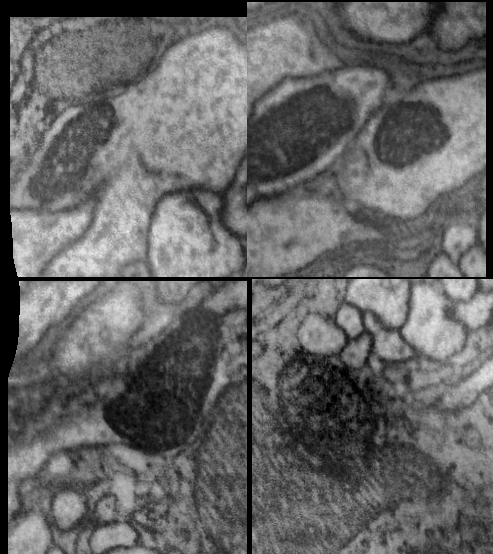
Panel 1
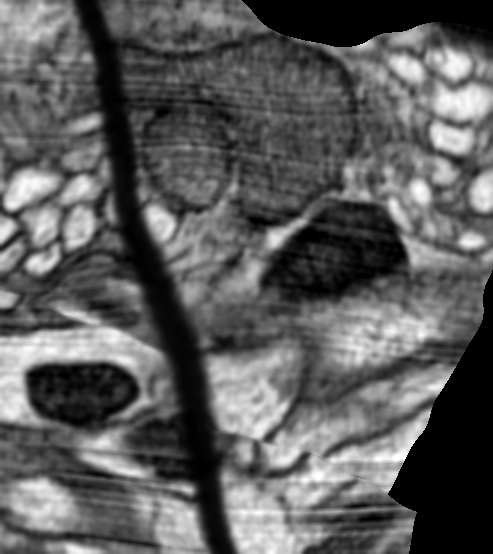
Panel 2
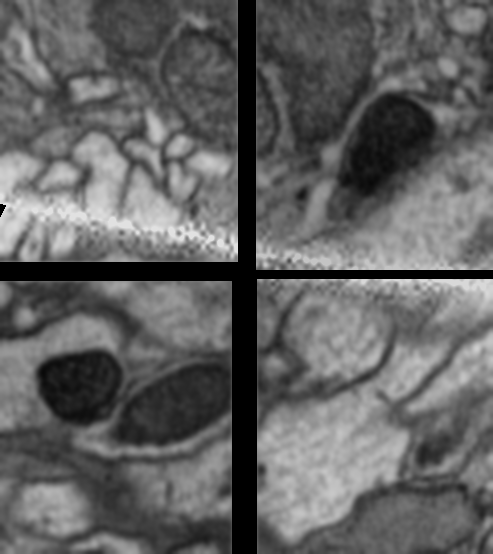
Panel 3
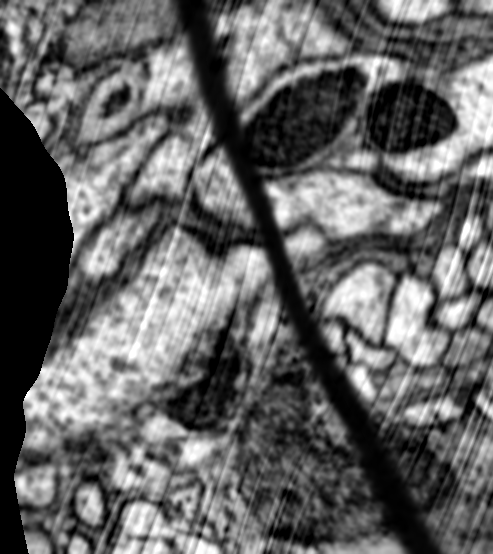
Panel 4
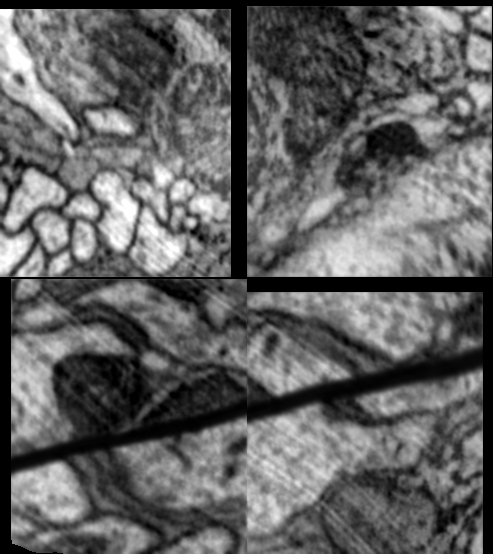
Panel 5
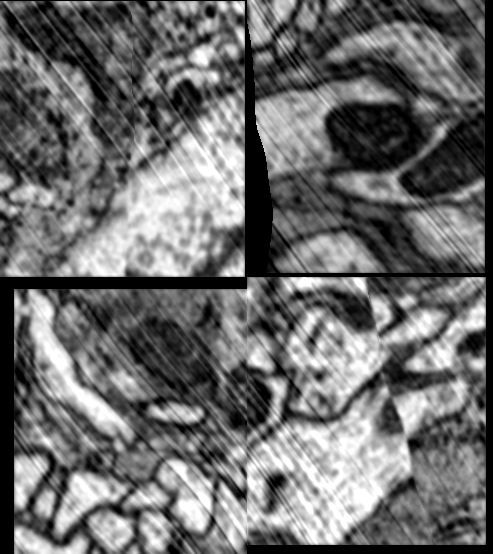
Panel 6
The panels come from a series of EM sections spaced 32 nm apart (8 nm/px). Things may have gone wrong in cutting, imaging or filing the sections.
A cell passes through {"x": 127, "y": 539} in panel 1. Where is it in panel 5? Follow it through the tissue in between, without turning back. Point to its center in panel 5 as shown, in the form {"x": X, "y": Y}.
{"x": 480, "y": 52}

